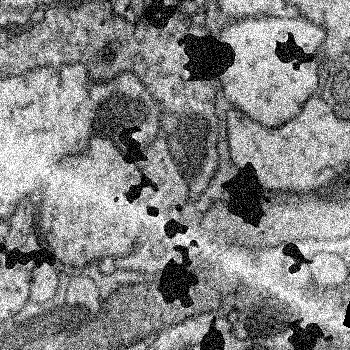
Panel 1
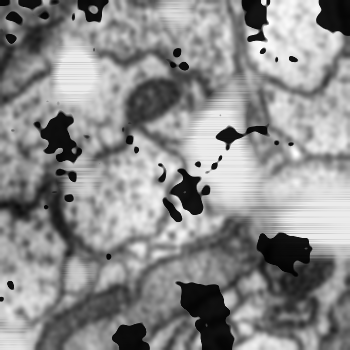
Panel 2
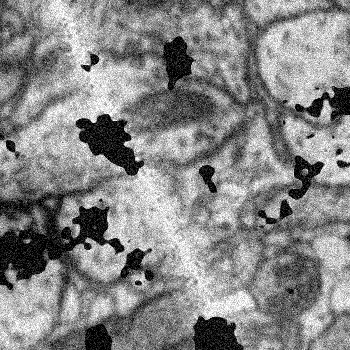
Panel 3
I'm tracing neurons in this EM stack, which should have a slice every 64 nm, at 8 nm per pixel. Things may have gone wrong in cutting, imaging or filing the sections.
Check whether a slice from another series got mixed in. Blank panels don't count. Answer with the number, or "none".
none

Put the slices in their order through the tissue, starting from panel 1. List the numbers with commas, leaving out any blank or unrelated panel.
1, 2, 3

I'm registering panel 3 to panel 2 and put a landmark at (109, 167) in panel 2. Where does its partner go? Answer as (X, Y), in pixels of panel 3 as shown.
(116, 191)

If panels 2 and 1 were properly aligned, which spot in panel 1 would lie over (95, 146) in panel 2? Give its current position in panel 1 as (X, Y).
(56, 151)

